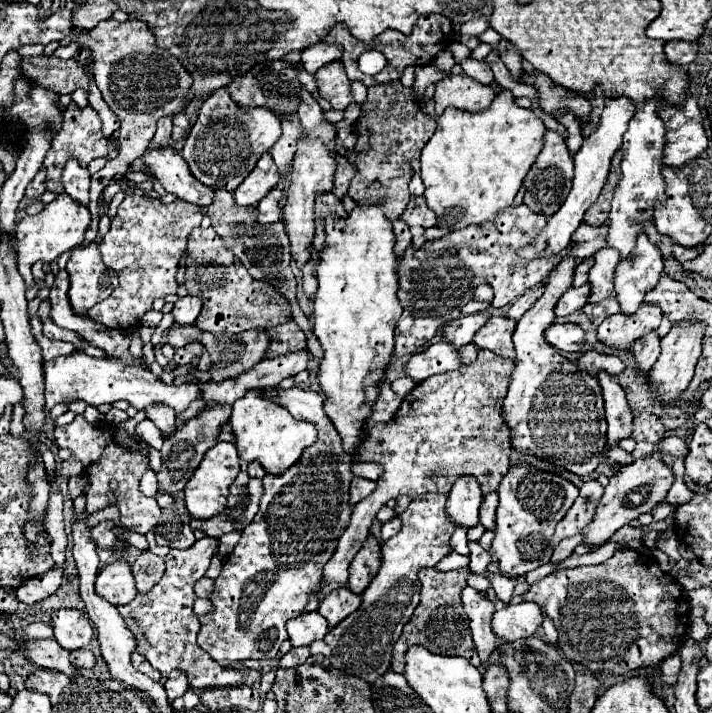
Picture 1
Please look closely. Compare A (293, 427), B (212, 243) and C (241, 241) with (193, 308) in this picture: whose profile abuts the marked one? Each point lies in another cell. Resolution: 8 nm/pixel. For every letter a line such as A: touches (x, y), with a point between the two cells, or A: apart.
A: apart
B: touches (201, 305)
C: apart

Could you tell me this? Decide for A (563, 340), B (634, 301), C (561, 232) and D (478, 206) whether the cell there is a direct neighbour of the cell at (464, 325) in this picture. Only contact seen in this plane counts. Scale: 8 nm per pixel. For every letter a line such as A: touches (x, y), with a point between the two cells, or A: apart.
A: apart
B: apart
C: apart
D: apart

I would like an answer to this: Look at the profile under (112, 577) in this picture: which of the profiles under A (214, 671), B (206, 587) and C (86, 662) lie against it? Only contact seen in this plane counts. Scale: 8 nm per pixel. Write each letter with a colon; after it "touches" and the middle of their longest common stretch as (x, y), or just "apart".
A: touches (128, 601)
B: apart
C: apart

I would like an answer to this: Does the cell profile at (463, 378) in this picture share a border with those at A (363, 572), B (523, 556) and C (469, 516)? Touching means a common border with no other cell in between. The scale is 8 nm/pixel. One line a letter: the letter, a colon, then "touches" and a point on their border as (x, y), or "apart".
A: touches (354, 557)
B: touches (502, 477)
C: touches (468, 474)

